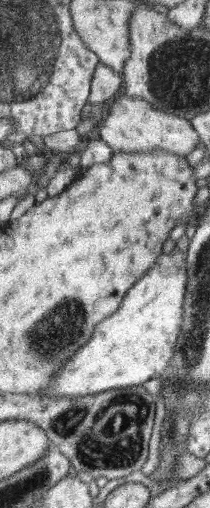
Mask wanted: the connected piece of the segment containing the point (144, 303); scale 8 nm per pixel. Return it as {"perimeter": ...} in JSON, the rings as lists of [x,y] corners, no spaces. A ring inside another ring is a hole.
{"perimeter":[[[174,248],[171,253],[166,251],[160,253],[158,261],[150,267],[150,271],[146,272],[146,275],[128,291],[122,306],[118,307],[118,312],[111,314],[97,325],[93,337],[68,360],[66,366],[62,366],[56,372],[52,388],[40,390],[40,394],[46,393],[52,397],[82,397],[82,395],[95,395],[112,389],[146,385],[150,380],[158,380],[169,369],[176,352],[178,338],[182,334],[188,284],[188,252],[184,254],[182,250]]]}

